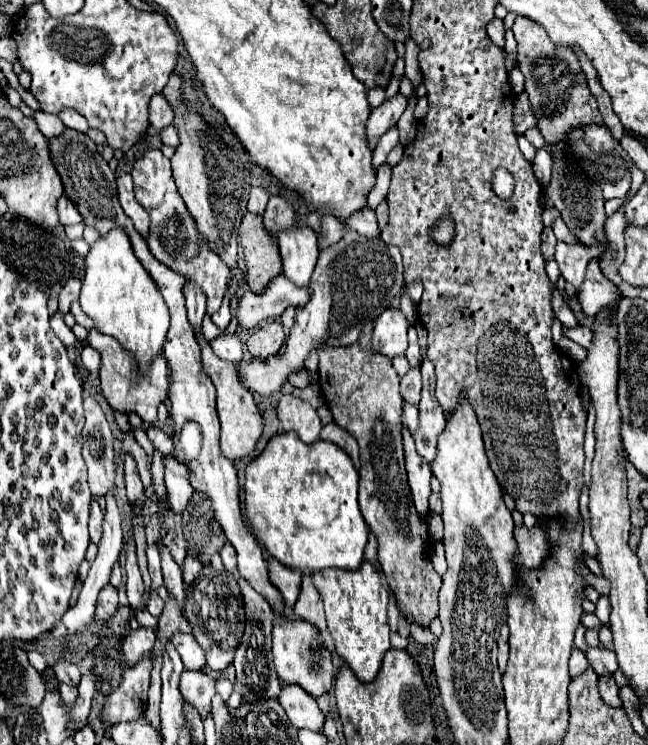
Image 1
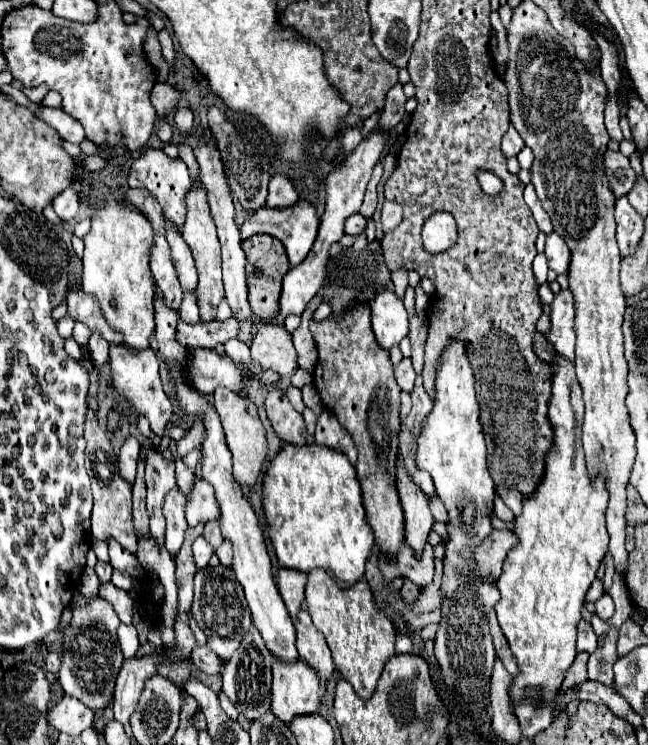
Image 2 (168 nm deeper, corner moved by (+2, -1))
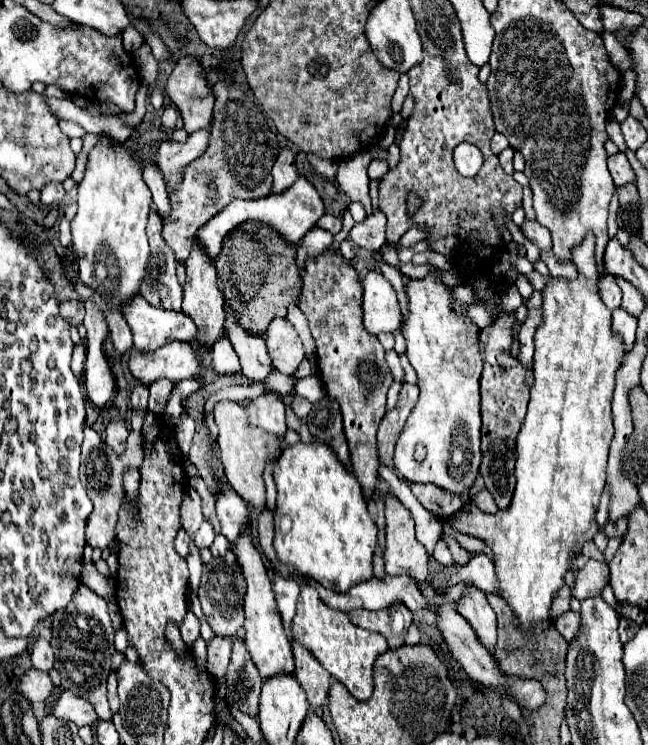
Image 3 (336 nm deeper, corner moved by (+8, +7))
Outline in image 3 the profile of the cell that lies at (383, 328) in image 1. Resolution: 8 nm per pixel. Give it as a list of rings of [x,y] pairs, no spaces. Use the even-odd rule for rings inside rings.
[[[367,272],[363,284],[363,324],[373,336],[401,328],[401,310],[393,286],[379,272]]]

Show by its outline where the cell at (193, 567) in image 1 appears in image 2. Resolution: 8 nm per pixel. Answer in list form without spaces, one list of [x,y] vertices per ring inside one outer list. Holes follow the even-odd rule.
[[[199,536],[199,538],[193,542],[193,558],[195,558],[195,564],[197,564],[199,570],[209,564],[211,554],[213,554],[213,548]]]

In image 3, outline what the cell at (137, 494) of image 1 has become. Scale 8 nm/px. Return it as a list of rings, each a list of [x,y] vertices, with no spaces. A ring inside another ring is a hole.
[[[115,418],[109,422],[105,434],[103,434],[103,440],[117,452],[117,454],[123,454],[125,450],[125,440],[129,436],[129,430],[127,430],[127,424],[125,420],[121,418]]]

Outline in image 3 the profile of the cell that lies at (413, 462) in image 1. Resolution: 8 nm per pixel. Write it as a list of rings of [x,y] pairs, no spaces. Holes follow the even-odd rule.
[[[393,496],[385,498],[387,544],[383,552],[387,574],[405,574],[415,582],[427,582],[427,552],[415,538],[415,520],[411,512]]]

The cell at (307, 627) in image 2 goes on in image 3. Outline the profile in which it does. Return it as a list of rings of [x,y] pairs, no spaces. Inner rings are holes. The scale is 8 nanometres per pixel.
[[[297,642],[293,644],[293,656],[295,656],[295,678],[299,678],[299,686],[307,694],[309,708],[315,712],[327,700],[327,692],[331,686],[331,674],[323,670],[319,662]]]

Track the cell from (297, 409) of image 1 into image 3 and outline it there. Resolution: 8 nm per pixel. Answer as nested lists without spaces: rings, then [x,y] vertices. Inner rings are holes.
[[[263,394],[255,400],[251,400],[251,406],[247,408],[247,420],[249,420],[249,424],[263,428],[277,436],[283,436],[287,430],[285,406],[275,394]]]

